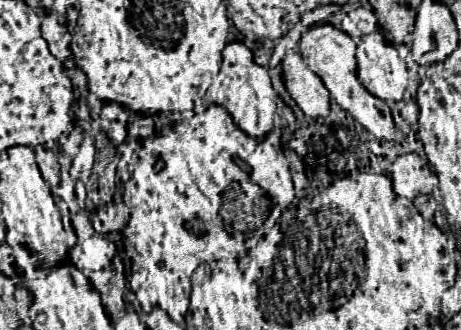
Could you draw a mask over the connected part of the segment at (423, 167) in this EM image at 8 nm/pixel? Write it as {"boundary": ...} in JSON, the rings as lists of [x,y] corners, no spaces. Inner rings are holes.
{"boundary":[[[401,154],[391,166],[391,182],[395,194],[415,200],[421,194],[431,194],[437,176],[431,166],[415,154]]]}

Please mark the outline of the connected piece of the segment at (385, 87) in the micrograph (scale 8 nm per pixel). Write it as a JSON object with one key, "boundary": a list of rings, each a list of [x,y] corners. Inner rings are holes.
{"boundary":[[[383,34],[363,36],[355,48],[355,60],[357,60],[357,82],[363,86],[365,92],[389,104],[395,104],[403,98],[407,86],[407,70],[405,64],[401,62],[397,48]]]}

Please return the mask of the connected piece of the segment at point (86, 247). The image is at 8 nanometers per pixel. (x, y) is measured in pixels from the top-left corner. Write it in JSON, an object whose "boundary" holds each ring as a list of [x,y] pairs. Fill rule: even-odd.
{"boundary":[[[91,236],[89,240],[79,242],[71,250],[71,260],[75,264],[91,268],[91,270],[103,270],[111,264],[111,258],[115,254],[115,242],[109,236]]]}

